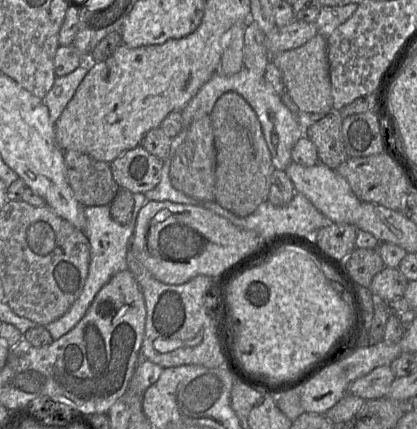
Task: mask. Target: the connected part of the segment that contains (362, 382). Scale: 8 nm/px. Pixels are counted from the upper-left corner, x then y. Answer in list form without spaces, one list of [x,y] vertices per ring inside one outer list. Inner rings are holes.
[[[380,366],[353,381],[348,387],[348,393],[364,400],[386,397],[395,378],[390,366]]]

